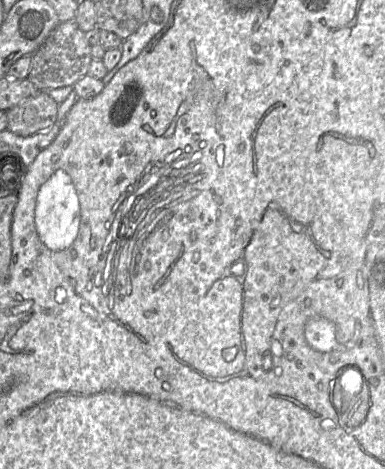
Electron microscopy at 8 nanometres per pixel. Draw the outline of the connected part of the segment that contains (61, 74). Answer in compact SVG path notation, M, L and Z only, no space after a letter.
M73 19L60 22L40 48L31 56L31 66L27 79L35 85L37 91L46 91L65 86L73 86L79 79L87 75L92 46L86 39L77 22Z

